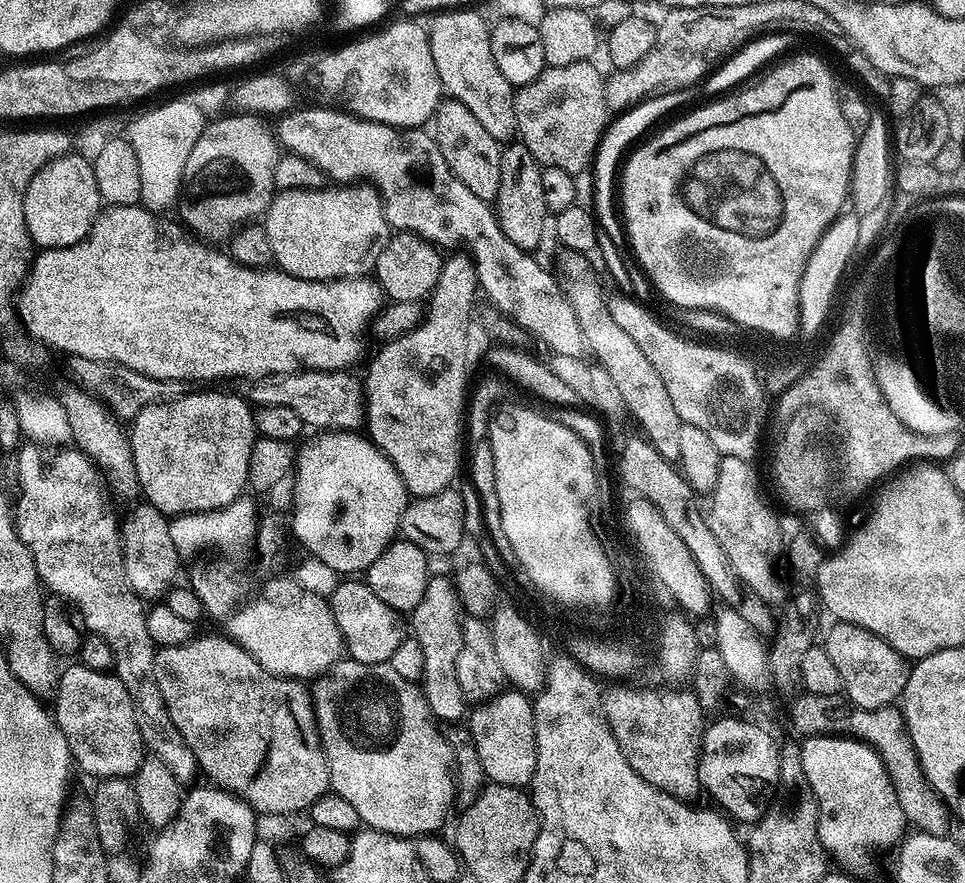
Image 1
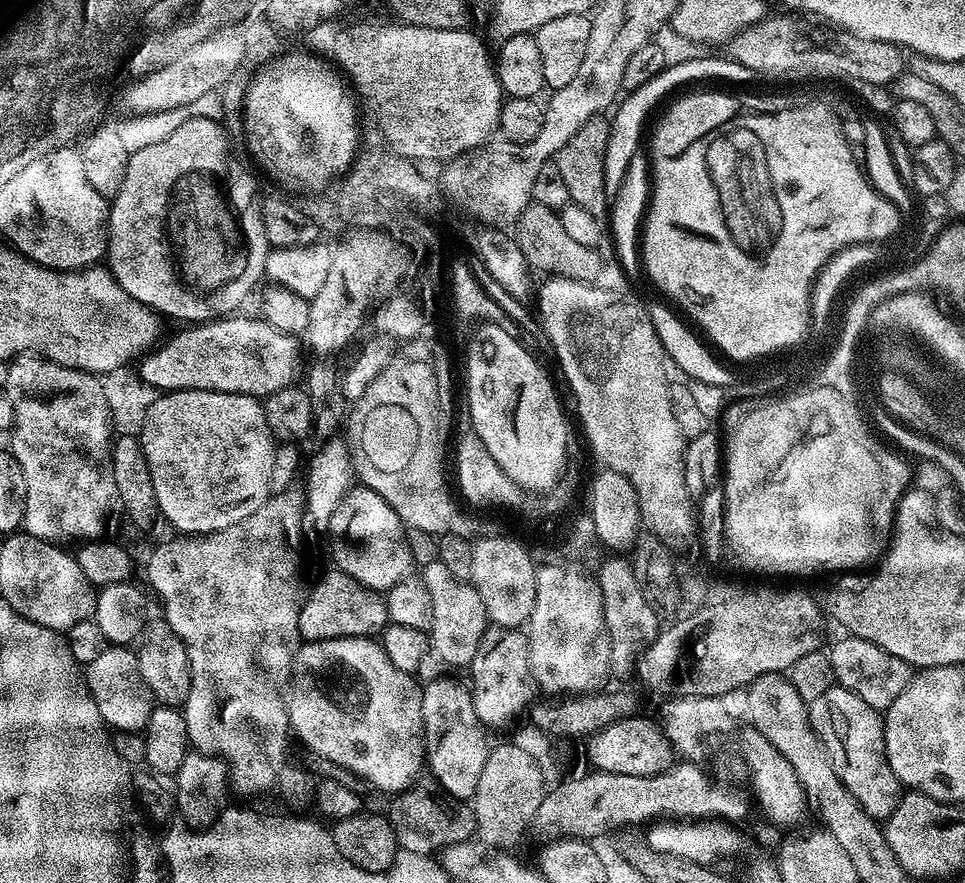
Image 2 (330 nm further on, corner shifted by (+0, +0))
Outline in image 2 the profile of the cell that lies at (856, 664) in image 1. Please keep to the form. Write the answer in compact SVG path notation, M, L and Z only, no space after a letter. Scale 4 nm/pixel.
M847 634L841 635L841 640L833 648L827 649L830 666L834 670L834 681L839 687L850 690L850 694L858 694L866 706L877 710L887 710L906 690L912 680L914 669L890 650L882 650L882 646L874 646L874 642L866 642L866 638L858 638Z

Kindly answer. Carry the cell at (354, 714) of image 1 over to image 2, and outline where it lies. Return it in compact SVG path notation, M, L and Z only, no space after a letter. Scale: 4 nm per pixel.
M351 636L350 638L334 638L333 640L309 640L307 642L301 643L300 649L296 652L296 661L292 667L292 682L290 685L290 691L286 697L288 701L288 726L289 729L294 733L295 739L296 736L313 752L313 757L319 758L321 760L328 760L331 764L337 764L342 766L346 770L350 770L355 774L355 776L361 776L363 778L365 785L377 788L380 792L388 792L387 794L395 794L397 792L403 792L404 789L410 787L411 784L415 784L418 777L421 775L422 769L426 764L426 753L424 750L424 723L422 722L422 688L418 683L416 685L417 677L411 672L403 672L398 670L398 666L394 666L394 662L390 662L390 658L386 658L386 650L382 645L379 644L375 639L369 638L367 636Z

